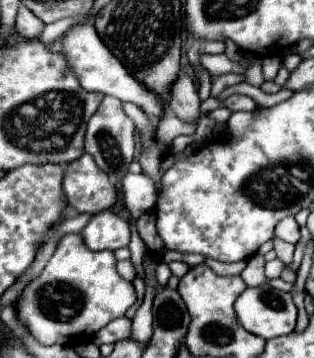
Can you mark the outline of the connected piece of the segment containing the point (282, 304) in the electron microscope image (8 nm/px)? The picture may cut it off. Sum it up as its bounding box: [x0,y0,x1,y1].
[235,284,297,340]

